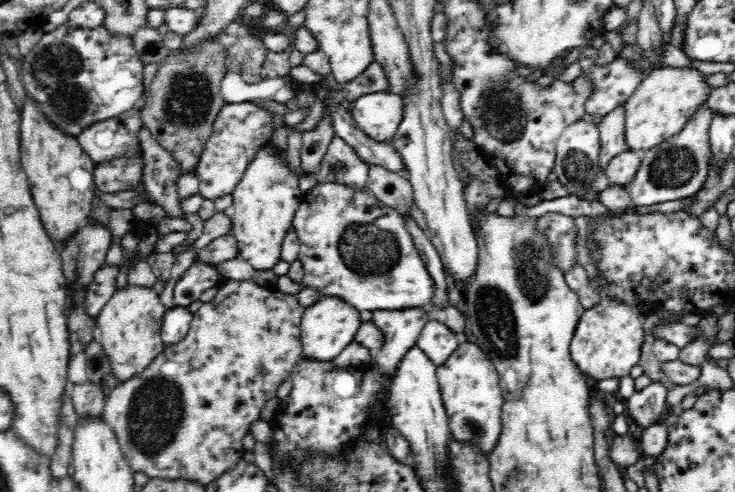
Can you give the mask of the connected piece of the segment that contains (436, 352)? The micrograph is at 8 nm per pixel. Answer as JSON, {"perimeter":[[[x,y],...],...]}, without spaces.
{"perimeter":[[[431,319],[421,330],[417,337],[416,347],[424,351],[424,354],[434,365],[439,367],[458,348],[456,335],[448,326],[440,321]]]}

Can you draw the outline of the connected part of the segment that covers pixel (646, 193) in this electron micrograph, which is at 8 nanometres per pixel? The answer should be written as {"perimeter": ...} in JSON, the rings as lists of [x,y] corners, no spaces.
{"perimeter":[[[707,104],[700,107],[692,115],[680,132],[662,140],[660,144],[644,150],[642,163],[634,178],[626,184],[628,194],[635,206],[660,204],[668,200],[680,200],[695,196],[710,175],[713,164],[711,144],[709,143],[709,128],[712,111]]]}

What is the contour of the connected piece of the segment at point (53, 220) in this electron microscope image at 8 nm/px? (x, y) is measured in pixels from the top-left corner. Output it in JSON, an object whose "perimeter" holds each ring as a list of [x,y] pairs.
{"perimeter":[[[30,98],[27,100],[21,110],[21,166],[26,173],[42,227],[59,250],[88,219],[94,198],[93,173],[96,165],[82,150],[77,138],[64,135],[60,129],[48,123],[35,102]]]}

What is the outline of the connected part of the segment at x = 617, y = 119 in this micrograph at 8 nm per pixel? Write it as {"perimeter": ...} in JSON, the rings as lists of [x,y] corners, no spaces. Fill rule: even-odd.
{"perimeter":[[[626,103],[620,104],[614,110],[604,114],[597,124],[600,135],[600,165],[607,168],[608,162],[628,148],[625,139]]]}

